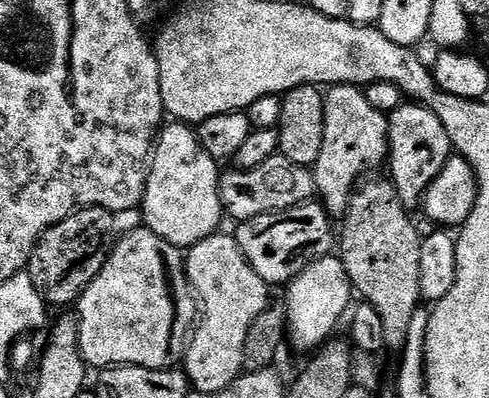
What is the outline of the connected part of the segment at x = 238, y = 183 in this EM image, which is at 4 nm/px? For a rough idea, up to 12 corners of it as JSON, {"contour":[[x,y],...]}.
{"contour":[[281,154],[221,173],[234,222],[283,212],[316,192],[313,171]]}

